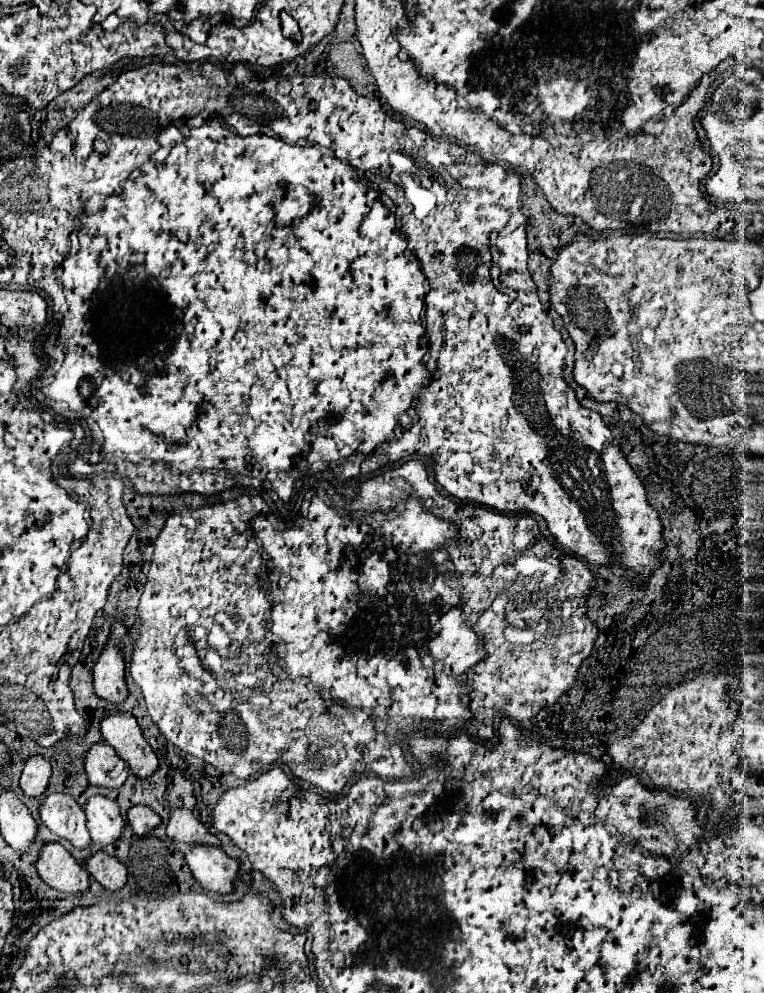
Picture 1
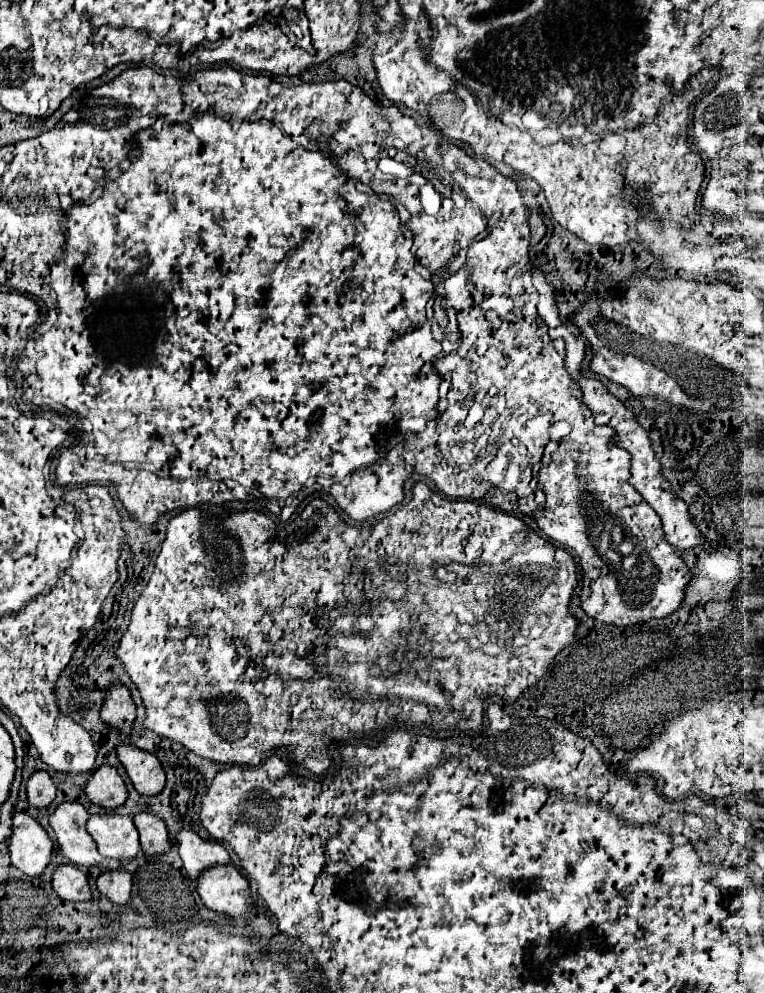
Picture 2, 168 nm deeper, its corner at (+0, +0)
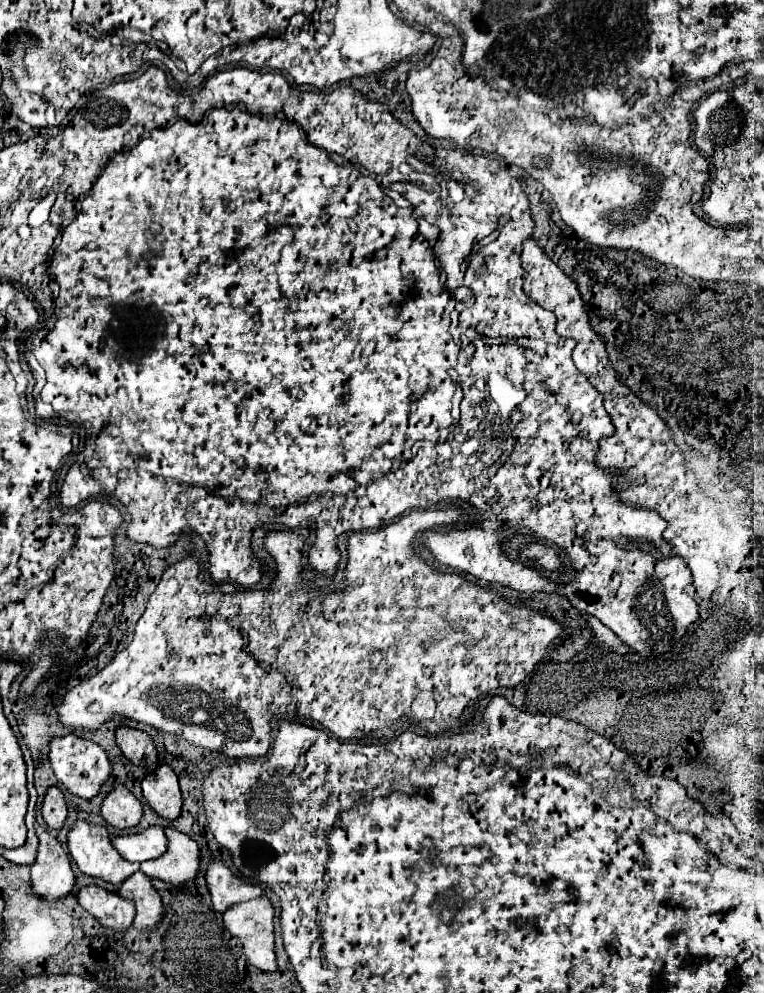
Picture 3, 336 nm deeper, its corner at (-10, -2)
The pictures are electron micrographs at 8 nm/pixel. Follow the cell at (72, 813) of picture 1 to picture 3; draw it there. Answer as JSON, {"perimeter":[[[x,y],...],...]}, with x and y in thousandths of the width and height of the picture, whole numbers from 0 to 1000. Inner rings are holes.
{"perimeter":[[[99,827],[99,831],[92,835],[89,839],[89,855],[92,855],[92,861],[97,863],[102,875],[110,879],[110,881],[118,881],[118,883],[131,883],[152,893],[157,893],[170,881],[175,881],[183,871],[181,869],[170,869],[165,865],[160,865],[160,861],[154,861],[154,857],[149,857],[149,851],[144,849],[144,841],[139,837],[139,833],[131,833],[131,831],[118,831],[113,827]]]}

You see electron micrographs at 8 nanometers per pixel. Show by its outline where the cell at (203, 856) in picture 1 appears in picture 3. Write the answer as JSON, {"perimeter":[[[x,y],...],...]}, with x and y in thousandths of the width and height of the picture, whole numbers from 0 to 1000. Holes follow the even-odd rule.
{"perimeter":[[[338,903],[325,909],[306,911],[293,921],[293,934],[317,948],[319,962],[335,976],[346,980],[361,978],[361,960],[359,960],[359,915],[351,903]]]}

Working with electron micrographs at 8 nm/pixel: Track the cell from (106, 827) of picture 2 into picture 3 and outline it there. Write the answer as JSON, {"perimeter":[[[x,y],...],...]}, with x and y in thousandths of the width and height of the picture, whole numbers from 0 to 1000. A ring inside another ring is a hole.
{"perimeter":[[[202,831],[202,833],[194,833],[191,839],[147,843],[147,851],[157,857],[157,861],[165,867],[186,869],[186,867],[204,865],[212,859],[217,859],[220,845],[217,845],[215,837],[207,831]]]}

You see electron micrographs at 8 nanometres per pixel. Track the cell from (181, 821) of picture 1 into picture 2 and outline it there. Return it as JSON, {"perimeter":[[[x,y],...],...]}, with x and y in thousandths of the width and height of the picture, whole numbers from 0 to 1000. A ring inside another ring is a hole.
{"perimeter":[[[236,835],[236,837],[230,837],[228,847],[233,851],[236,863],[241,867],[241,875],[249,885],[257,885],[257,881],[275,871],[301,869],[301,861],[291,853],[291,849],[264,845],[257,837]]]}

